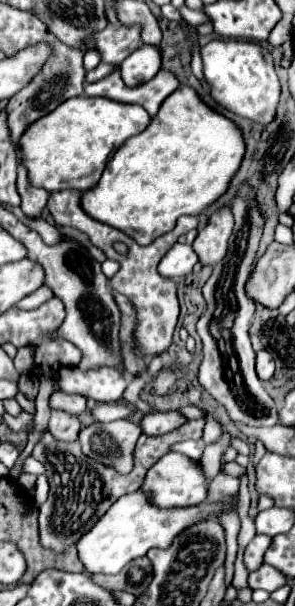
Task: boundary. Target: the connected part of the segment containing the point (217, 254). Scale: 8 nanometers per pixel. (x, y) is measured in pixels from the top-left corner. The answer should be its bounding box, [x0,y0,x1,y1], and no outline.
[193,207,233,265]

